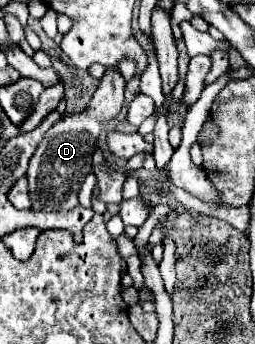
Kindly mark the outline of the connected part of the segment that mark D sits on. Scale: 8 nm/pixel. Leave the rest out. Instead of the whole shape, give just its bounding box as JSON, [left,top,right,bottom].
[27,67,125,211]

